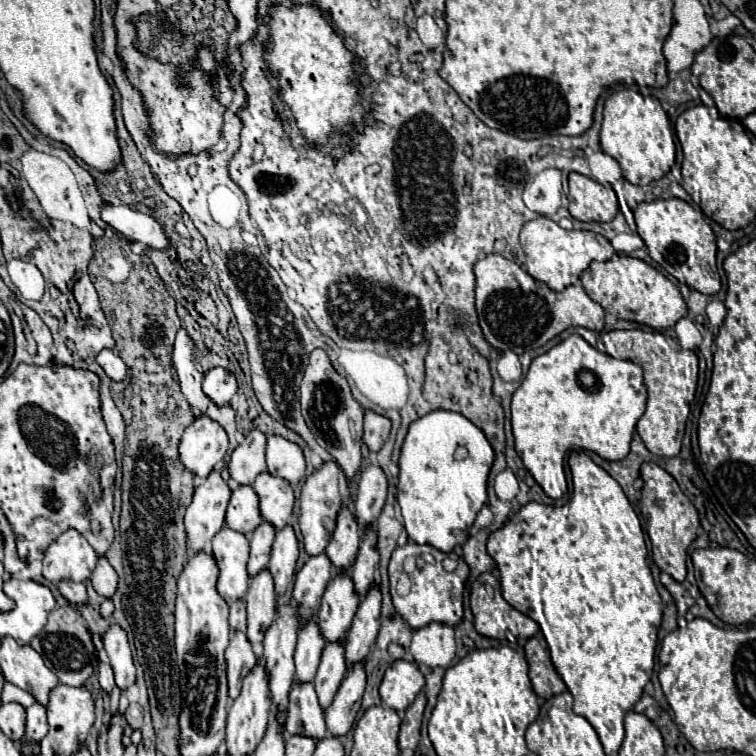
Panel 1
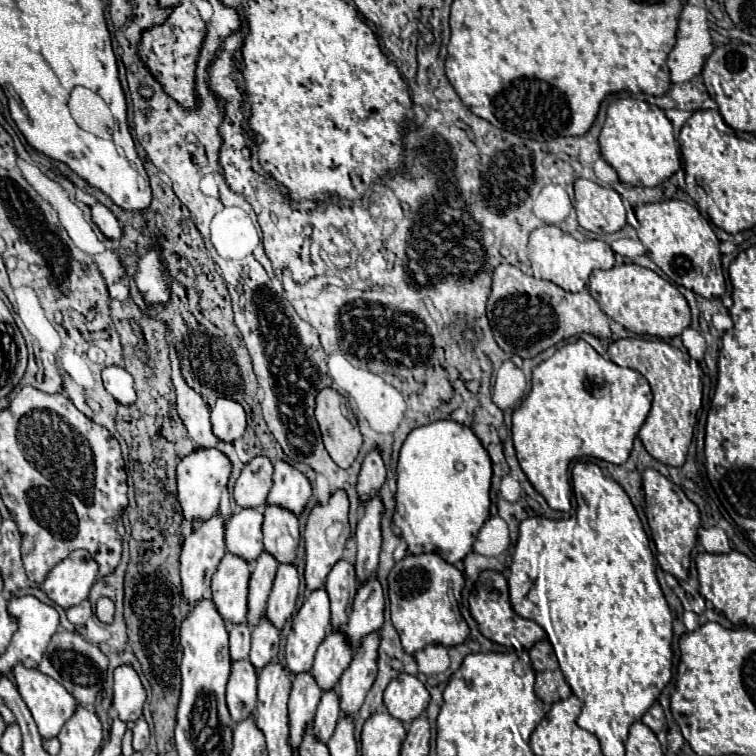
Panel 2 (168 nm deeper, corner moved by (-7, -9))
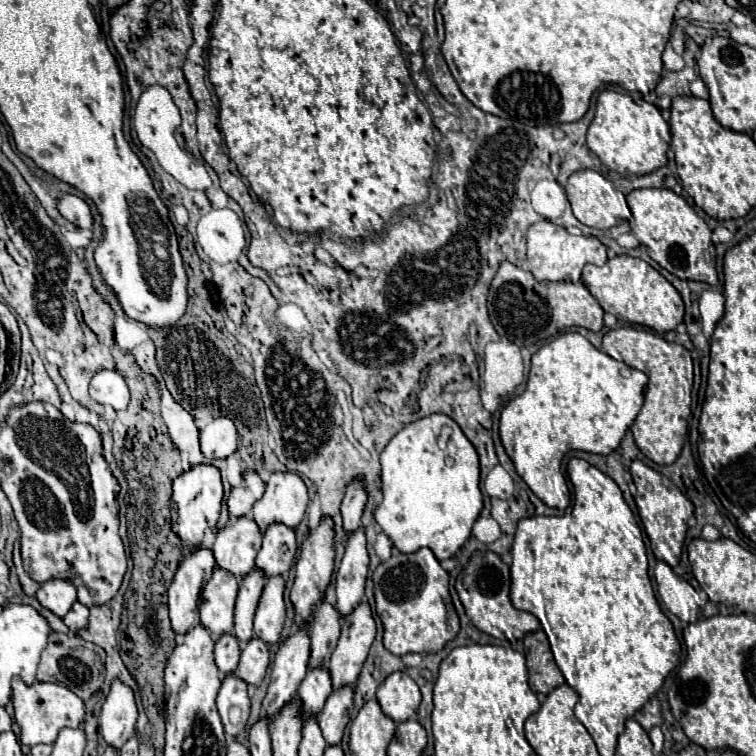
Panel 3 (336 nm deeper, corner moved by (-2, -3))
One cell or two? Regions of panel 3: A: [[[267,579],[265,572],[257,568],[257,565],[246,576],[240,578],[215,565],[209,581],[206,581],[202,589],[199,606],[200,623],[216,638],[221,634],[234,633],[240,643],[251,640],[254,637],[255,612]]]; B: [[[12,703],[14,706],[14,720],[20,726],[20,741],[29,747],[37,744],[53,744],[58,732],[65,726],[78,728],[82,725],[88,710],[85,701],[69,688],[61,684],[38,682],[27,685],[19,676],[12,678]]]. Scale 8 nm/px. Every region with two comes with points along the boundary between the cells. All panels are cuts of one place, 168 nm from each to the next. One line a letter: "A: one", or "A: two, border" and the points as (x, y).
A: two, border (239, 578), (233, 611), (232, 630), (234, 632)
B: one

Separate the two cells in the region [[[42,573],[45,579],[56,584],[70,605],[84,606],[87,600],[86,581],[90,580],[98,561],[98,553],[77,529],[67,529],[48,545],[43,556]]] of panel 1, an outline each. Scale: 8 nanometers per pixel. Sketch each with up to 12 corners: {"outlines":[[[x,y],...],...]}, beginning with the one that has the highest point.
{"outlines":[[[67,529],[43,556],[45,579],[90,580],[98,553]],[[60,580],[56,586],[70,605],[84,606],[86,582]]]}

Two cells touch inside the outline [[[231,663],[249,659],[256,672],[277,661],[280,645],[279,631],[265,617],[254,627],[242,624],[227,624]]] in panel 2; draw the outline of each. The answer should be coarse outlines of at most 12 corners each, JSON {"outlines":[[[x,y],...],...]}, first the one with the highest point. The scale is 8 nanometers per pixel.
{"outlines":[[[265,617],[251,627],[256,672],[277,661],[279,631]],[[227,624],[231,663],[249,659],[251,627]]]}

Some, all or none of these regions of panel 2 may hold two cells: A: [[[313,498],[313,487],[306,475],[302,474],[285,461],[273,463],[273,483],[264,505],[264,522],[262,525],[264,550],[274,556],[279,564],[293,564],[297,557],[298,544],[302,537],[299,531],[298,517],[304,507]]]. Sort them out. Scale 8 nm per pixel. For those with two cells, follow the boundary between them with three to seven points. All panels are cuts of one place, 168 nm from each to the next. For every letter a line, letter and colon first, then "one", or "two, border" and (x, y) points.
A: two, border (265, 505), (285, 507), (297, 517)

